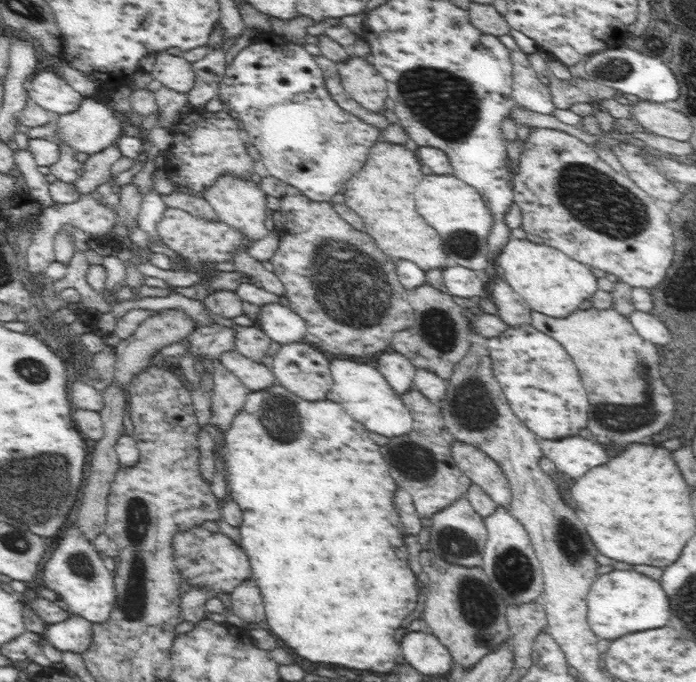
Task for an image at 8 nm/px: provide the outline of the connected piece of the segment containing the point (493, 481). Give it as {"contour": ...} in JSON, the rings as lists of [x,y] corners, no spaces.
{"contour":[[[455,440],[451,449],[459,470],[466,474],[472,483],[482,487],[497,505],[508,509],[512,502],[511,484],[496,461],[474,445],[462,441]]]}

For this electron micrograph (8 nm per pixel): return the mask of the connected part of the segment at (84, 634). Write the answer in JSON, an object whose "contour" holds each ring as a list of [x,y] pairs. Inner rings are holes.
{"contour":[[[69,613],[66,620],[46,626],[43,642],[48,642],[61,651],[82,654],[90,646],[92,623],[83,616]]]}

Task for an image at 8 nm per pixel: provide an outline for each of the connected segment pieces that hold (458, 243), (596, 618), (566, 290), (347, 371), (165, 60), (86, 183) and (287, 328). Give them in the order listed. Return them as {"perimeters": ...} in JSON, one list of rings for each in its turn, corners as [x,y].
{"perimeters":[[[[421,175],[420,184],[414,184],[413,194],[418,214],[432,227],[444,242],[449,253],[446,267],[459,265],[482,273],[487,268],[487,239],[494,226],[492,211],[486,207],[482,195],[474,187],[452,175]]],[[[632,570],[601,572],[591,584],[587,595],[587,621],[599,638],[616,640],[633,632],[666,626],[671,618],[669,596],[656,578]]],[[[510,238],[502,254],[498,256],[502,276],[506,282],[530,304],[532,311],[554,318],[564,318],[577,311],[584,300],[591,299],[598,290],[596,276],[590,267],[569,258],[544,244]]],[[[340,356],[330,357],[329,365],[333,386],[328,399],[338,401],[352,418],[362,423],[369,431],[378,432],[388,438],[402,436],[411,431],[413,418],[410,411],[402,402],[401,396],[391,388],[371,361]]],[[[158,51],[155,58],[150,72],[152,78],[176,92],[188,94],[195,83],[195,74],[190,62],[184,57],[174,56],[166,51]]],[[[117,142],[103,151],[89,155],[84,162],[82,176],[74,182],[80,196],[90,195],[98,186],[108,182],[111,177],[110,168],[120,158],[122,158],[122,153]]],[[[266,304],[257,309],[256,324],[271,341],[282,346],[286,343],[304,342],[307,326],[300,315],[282,304]]]]}

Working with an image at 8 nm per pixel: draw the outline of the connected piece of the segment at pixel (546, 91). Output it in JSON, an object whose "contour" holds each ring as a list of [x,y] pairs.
{"contour":[[[511,51],[512,96],[519,106],[540,114],[552,115],[552,95],[549,86],[540,81],[539,75],[522,51]]]}

